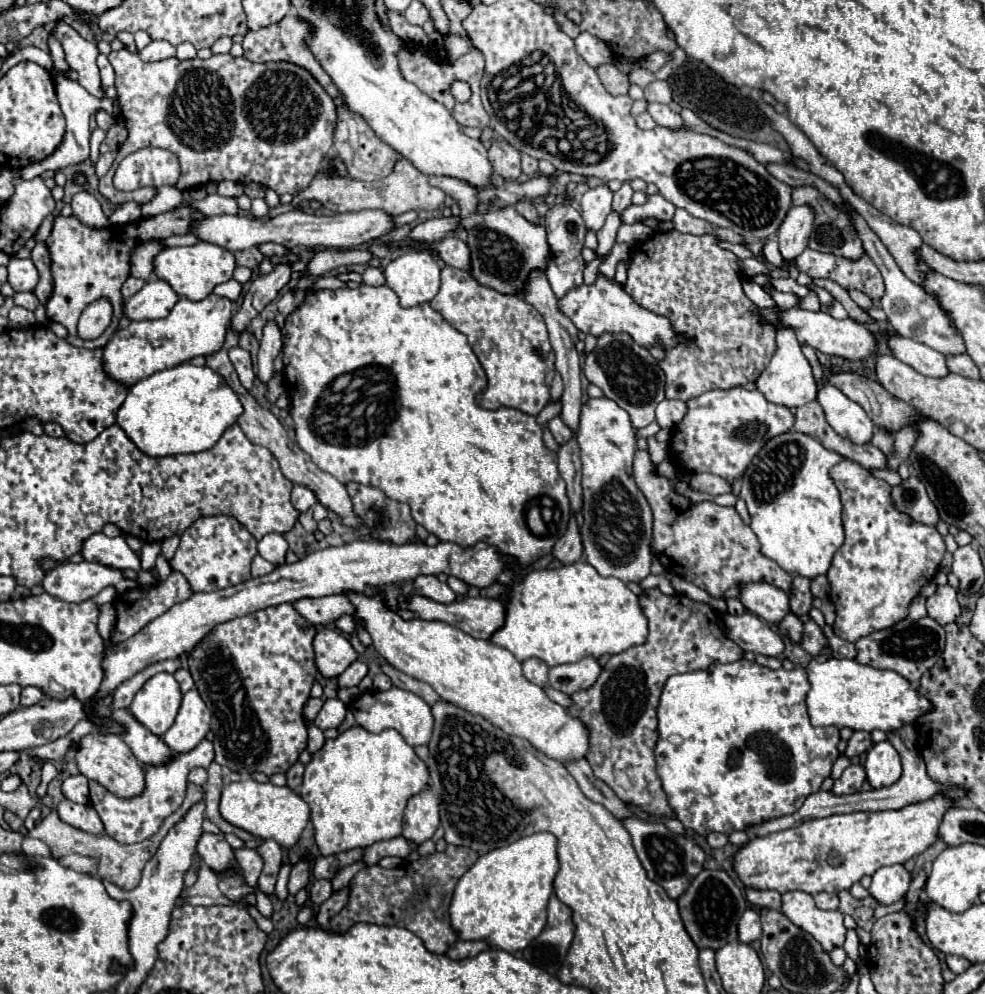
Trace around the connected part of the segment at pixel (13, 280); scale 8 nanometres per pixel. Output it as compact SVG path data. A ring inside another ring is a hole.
M11 258L7 270L9 270L9 284L13 286L15 292L31 292L37 286L39 274L35 264L29 258L25 260Z

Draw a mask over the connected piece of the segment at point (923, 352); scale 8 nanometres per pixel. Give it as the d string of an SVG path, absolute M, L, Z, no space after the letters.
M895 336L895 338L889 338L889 348L893 350L893 354L901 362L909 364L911 368L915 368L917 372L921 372L925 376L943 378L943 376L949 374L945 356L941 352L925 346L925 344L919 344L911 338Z

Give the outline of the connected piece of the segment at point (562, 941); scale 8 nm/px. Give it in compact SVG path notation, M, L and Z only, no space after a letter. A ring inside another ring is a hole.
M557 896L549 898L547 914L549 920L545 930L523 950L523 958L551 976L557 976L575 936L575 924L571 908L567 908Z

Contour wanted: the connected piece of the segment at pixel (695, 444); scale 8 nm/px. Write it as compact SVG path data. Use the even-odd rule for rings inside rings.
M711 390L687 402L687 416L683 416L671 432L669 452L683 474L709 472L733 484L745 474L753 456L765 446L765 442L789 432L793 422L795 416L789 408L767 402L757 390Z

